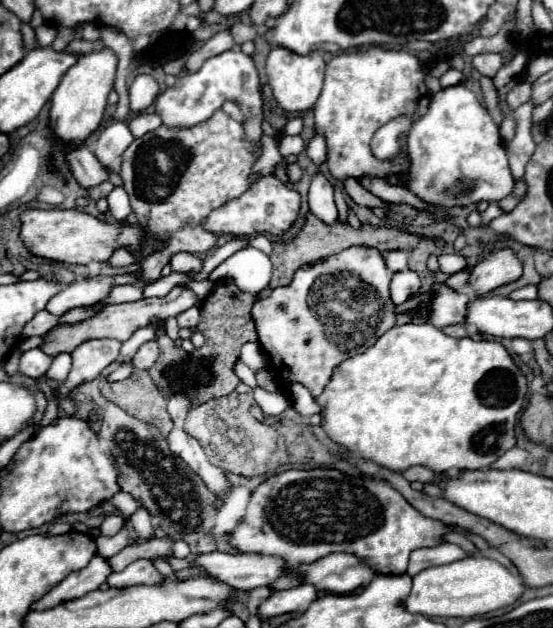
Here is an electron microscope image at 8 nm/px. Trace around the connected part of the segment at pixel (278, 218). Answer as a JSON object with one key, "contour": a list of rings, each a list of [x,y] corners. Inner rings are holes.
{"contour":[[[275,175],[261,177],[251,189],[247,189],[241,197],[225,203],[223,207],[217,207],[207,215],[203,221],[203,227],[215,235],[231,235],[231,237],[249,237],[249,235],[275,235],[281,237],[287,233],[293,223],[299,217],[301,207],[301,195],[293,189],[289,189],[283,181],[279,181]]]}

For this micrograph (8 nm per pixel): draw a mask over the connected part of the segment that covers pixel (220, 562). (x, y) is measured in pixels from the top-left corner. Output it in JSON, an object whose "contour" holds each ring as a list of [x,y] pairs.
{"contour":[[[213,551],[207,555],[197,555],[191,563],[199,567],[207,575],[215,575],[215,579],[223,579],[223,583],[251,591],[261,585],[273,583],[283,573],[283,561],[277,557],[265,557],[257,553],[221,553]]]}

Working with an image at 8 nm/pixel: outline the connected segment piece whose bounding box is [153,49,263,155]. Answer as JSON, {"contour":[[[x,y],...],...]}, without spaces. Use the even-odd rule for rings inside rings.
{"contour":[[[225,51],[203,63],[195,73],[181,71],[173,87],[167,87],[155,99],[155,113],[163,119],[165,127],[193,127],[207,121],[225,101],[233,101],[243,111],[243,129],[245,139],[253,143],[253,153],[261,155],[261,137],[263,137],[263,99],[261,99],[261,81],[255,69],[255,63],[243,51]]]}

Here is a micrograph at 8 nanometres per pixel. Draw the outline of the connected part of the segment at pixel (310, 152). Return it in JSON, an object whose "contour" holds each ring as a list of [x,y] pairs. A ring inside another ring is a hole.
{"contour":[[[315,135],[313,139],[311,139],[311,143],[307,145],[307,149],[305,149],[305,153],[307,153],[307,157],[319,167],[323,161],[325,161],[325,155],[327,155],[327,149],[325,149],[325,139],[321,137],[321,135]]]}

